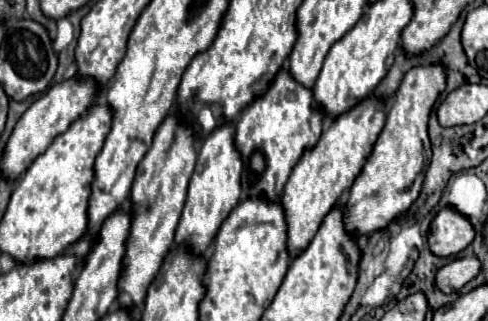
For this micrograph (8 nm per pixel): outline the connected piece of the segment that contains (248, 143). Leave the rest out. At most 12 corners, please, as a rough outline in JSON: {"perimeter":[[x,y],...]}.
{"perimeter":[[281,68],[235,122],[241,198],[277,200],[325,110]]}

